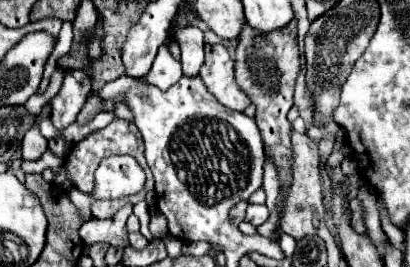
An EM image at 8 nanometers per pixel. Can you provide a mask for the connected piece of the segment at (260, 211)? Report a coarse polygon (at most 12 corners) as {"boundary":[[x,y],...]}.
{"boundary":[[250,204],[244,220],[260,226],[268,218],[268,208]]}

